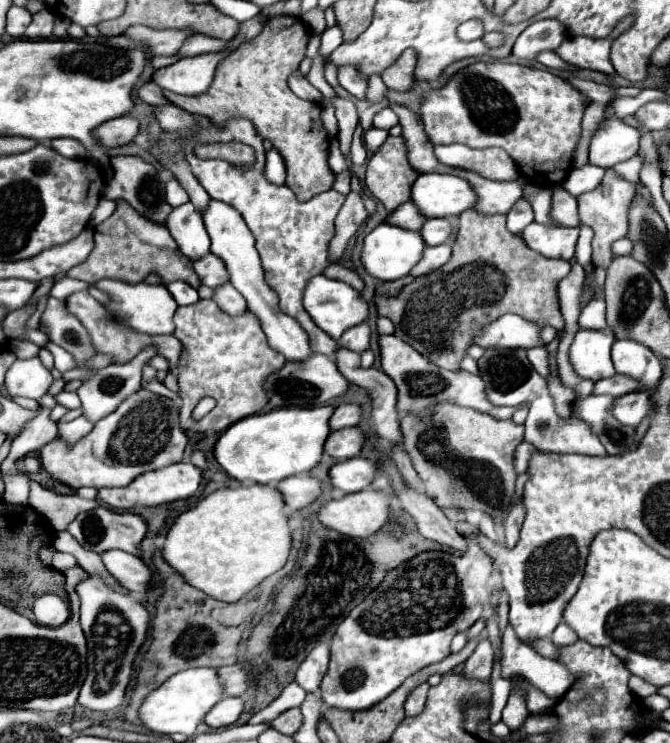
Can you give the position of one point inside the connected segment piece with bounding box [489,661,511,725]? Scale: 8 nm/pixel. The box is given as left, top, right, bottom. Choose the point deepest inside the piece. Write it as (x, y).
(501, 687)

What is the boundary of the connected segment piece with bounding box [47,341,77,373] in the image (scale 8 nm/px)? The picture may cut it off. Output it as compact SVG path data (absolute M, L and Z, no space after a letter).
M49 341L49 343L47 343L47 349L49 349L49 351L53 353L53 357L55 357L55 369L59 369L61 373L77 367L77 361L73 359L73 355L67 353L63 347L59 347L59 345L55 345L55 343Z

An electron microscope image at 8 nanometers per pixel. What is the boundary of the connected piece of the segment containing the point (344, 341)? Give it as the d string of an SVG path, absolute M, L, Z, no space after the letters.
M361 323L361 325L355 325L351 329L347 329L343 333L343 337L339 339L339 345L345 347L345 349L351 349L355 353L363 353L369 349L369 343L371 343L371 331L369 331L369 325L367 323Z

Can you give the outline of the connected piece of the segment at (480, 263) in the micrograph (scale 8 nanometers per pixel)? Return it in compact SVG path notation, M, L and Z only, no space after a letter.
M469 209L459 215L457 223L459 231L453 241L453 257L447 265L429 275L417 277L397 297L375 297L379 315L389 317L395 323L395 335L405 339L405 343L431 359L437 367L457 371L461 369L459 363L467 355L467 347L473 343L477 329L481 331L481 327L493 323L493 319L499 319L505 313L521 315L523 319L539 323L541 327L549 323L557 327L557 331L563 331L565 321L557 307L555 289L557 283L569 275L571 265L563 259L545 259L543 255L537 255L533 249L529 249L521 237L507 231L505 215L481 215L477 209Z

